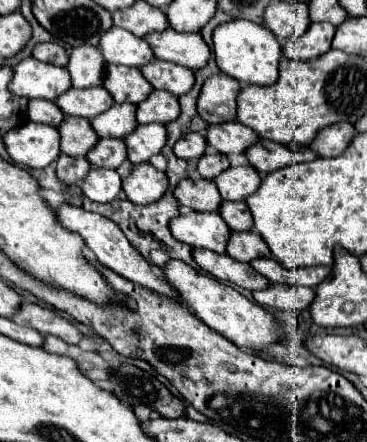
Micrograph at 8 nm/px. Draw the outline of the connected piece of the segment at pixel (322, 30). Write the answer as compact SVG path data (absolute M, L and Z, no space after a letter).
M311 23L307 33L299 37L289 37L283 43L283 53L289 59L311 61L331 49L331 39L335 35L335 25L331 23Z

